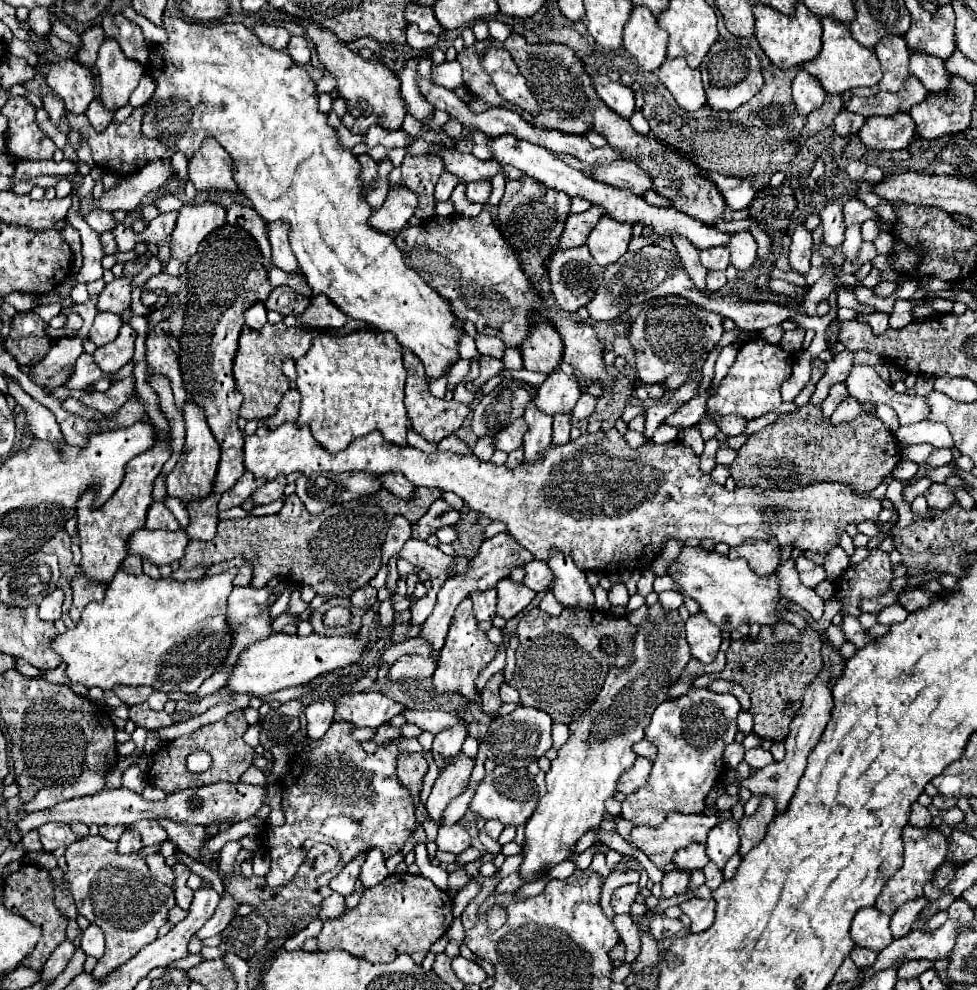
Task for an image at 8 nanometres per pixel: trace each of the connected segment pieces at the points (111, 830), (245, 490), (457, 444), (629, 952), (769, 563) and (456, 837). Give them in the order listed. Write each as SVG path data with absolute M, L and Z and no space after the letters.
M103 825L103 827L99 827L99 833L105 839L111 839L111 841L117 841L123 831L125 831L125 827L119 827L119 825Z
M249 471L243 473L243 477L229 489L221 495L219 499L219 509L231 509L231 507L237 507L241 505L247 497L251 497L259 487L265 485L267 480L265 478L255 478Z
M451 435L441 440L437 444L437 449L440 451L451 451L460 455L472 454L472 451L466 443L455 436Z
M615 915L613 923L617 927L617 933L625 945L625 957L623 963L633 963L635 957L639 955L641 949L641 941L639 941L639 931L635 927L635 923L631 921L629 915Z
M769 537L767 541L759 541L759 539L745 539L739 547L729 551L731 559L737 557L745 557L751 565L751 569L759 575L759 577L769 577L777 571L779 567L779 543L775 537Z
M455 823L451 827L447 827L447 825L439 827L439 837L435 843L437 843L439 851L449 851L449 853L459 855L471 847L471 837L463 825Z

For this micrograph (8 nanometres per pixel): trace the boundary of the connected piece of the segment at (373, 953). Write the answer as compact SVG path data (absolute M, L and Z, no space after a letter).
M393 873L379 885L365 887L355 909L345 909L341 917L323 921L323 929L317 935L319 951L337 947L371 963L387 963L407 953L415 963L421 963L431 945L449 929L453 921L451 907L453 899L429 879L411 873Z

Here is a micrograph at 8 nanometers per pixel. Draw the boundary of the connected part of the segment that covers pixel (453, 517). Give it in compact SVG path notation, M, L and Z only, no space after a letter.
M439 499L439 501L435 501L431 505L431 509L417 523L411 525L411 529L413 529L411 531L411 537L425 541L439 527L445 527L445 525L451 525L453 527L455 523L457 523L457 511L449 503L445 503L443 499Z

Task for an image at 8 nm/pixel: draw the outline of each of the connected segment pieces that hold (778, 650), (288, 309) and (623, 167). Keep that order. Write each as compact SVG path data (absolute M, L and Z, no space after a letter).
M779 621L775 627L761 629L755 641L751 637L731 641L727 649L727 665L719 673L703 675L693 681L695 687L707 687L713 679L739 683L751 697L753 731L761 739L785 741L793 715L801 705L805 687L821 671L821 637L815 631L797 631L791 623Z
M275 287L269 299L265 301L267 311L277 311L281 315L299 315L307 307L307 297L293 293L289 287Z
M615 161L613 165L593 167L593 171L595 171L595 179L619 189L629 189L639 197L643 197L645 191L653 189L651 175L643 171L639 165L629 161Z

